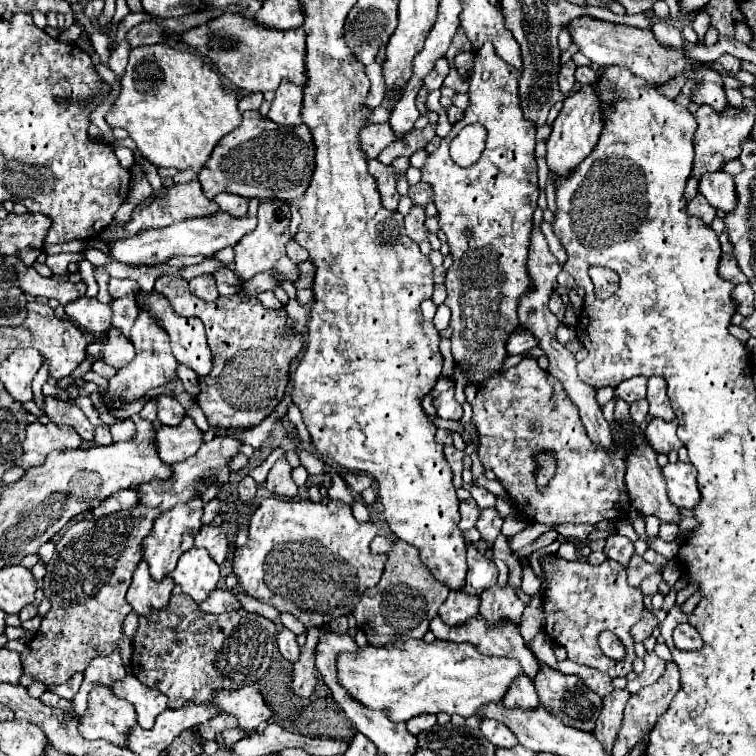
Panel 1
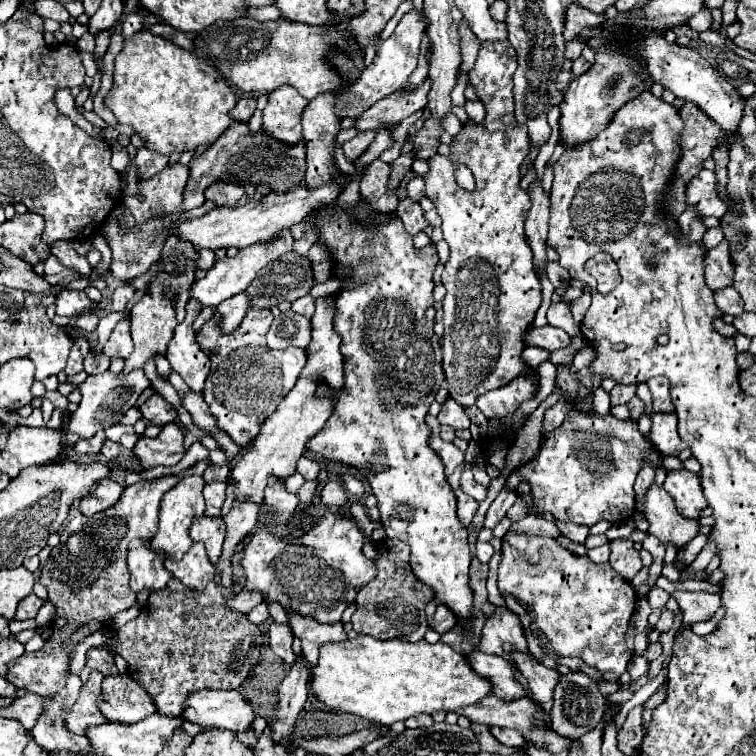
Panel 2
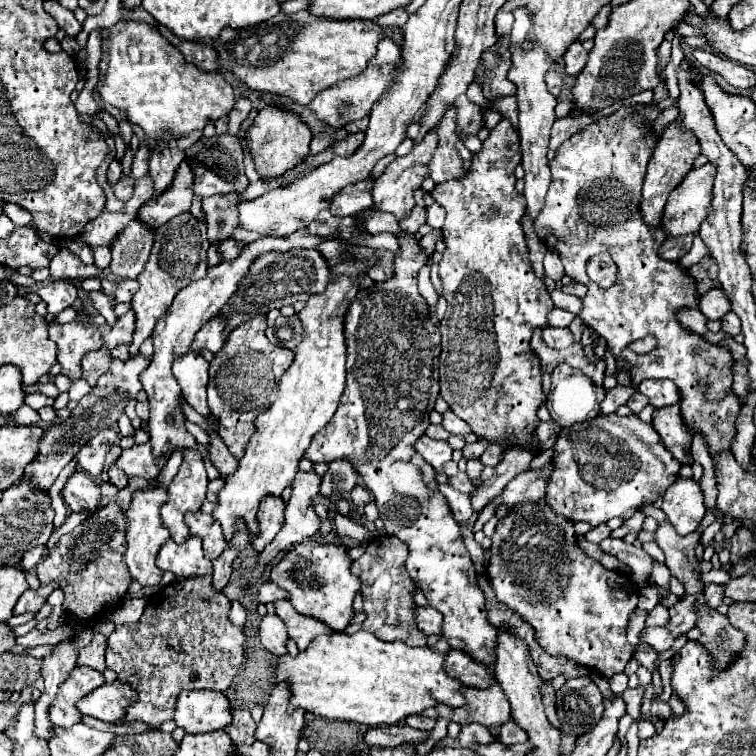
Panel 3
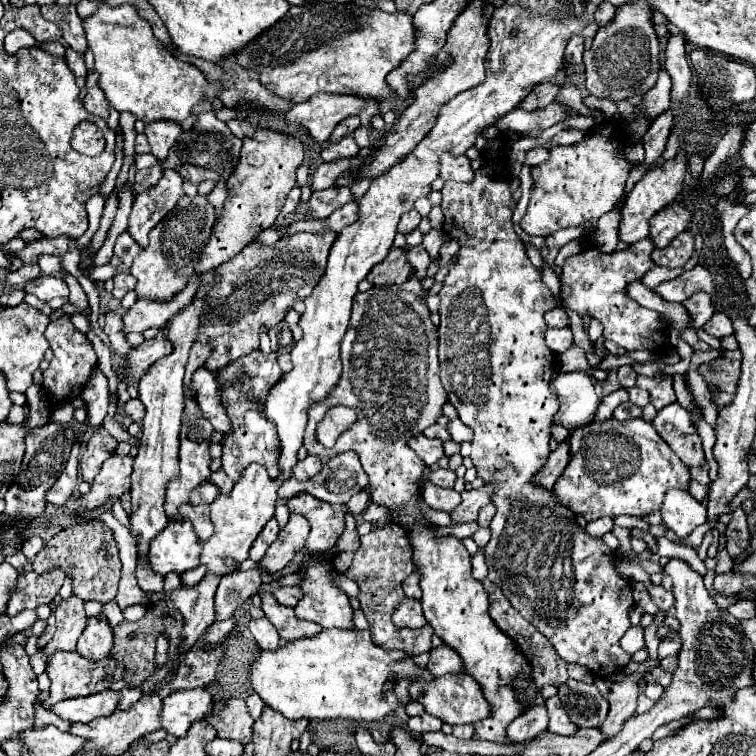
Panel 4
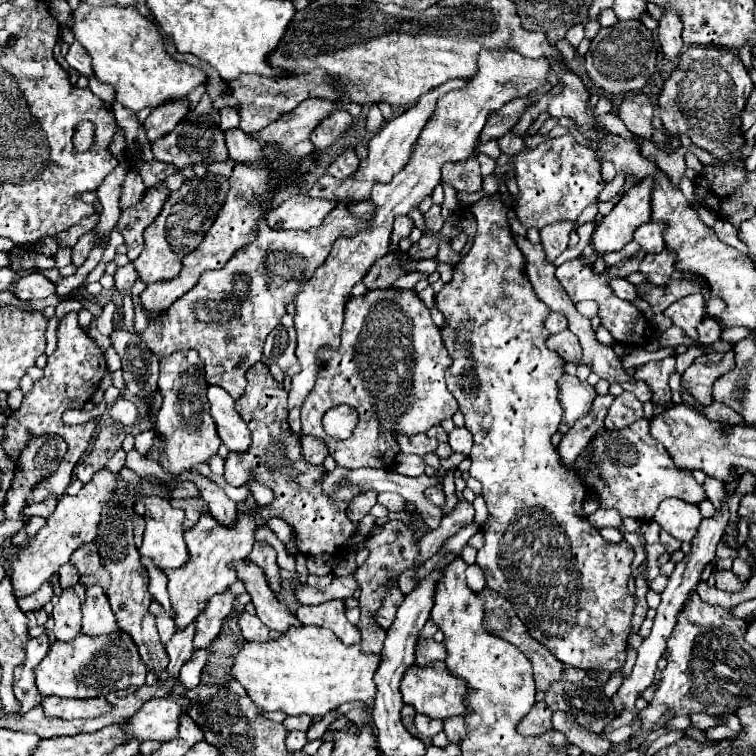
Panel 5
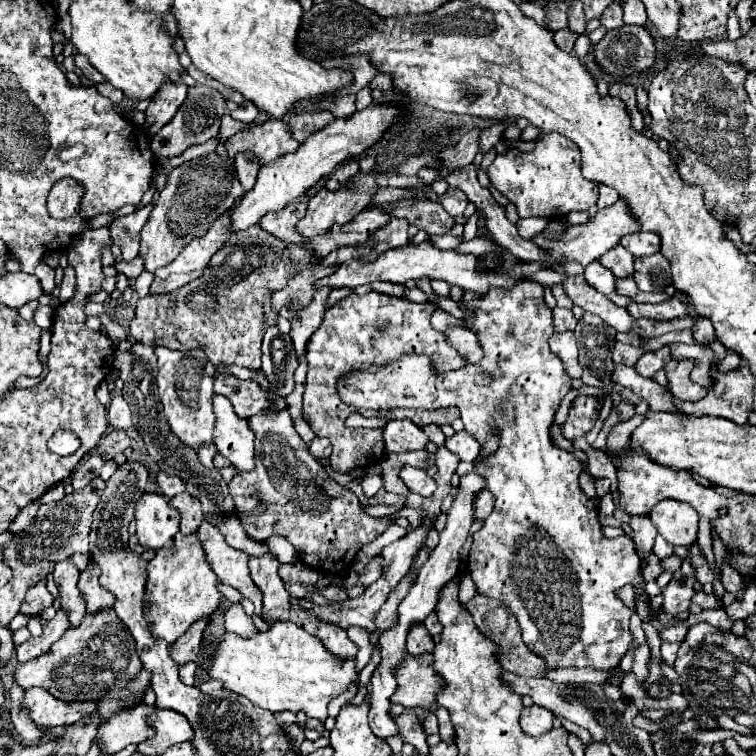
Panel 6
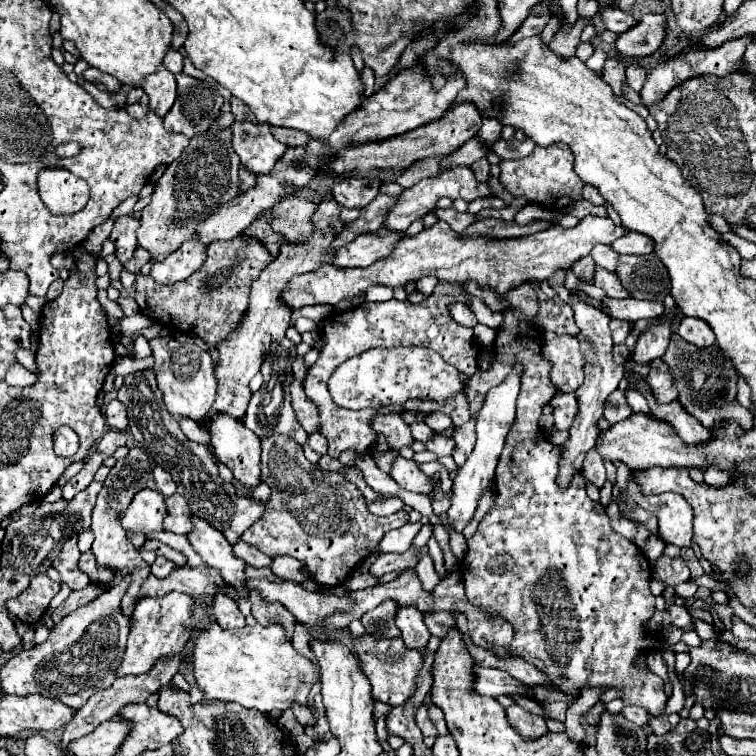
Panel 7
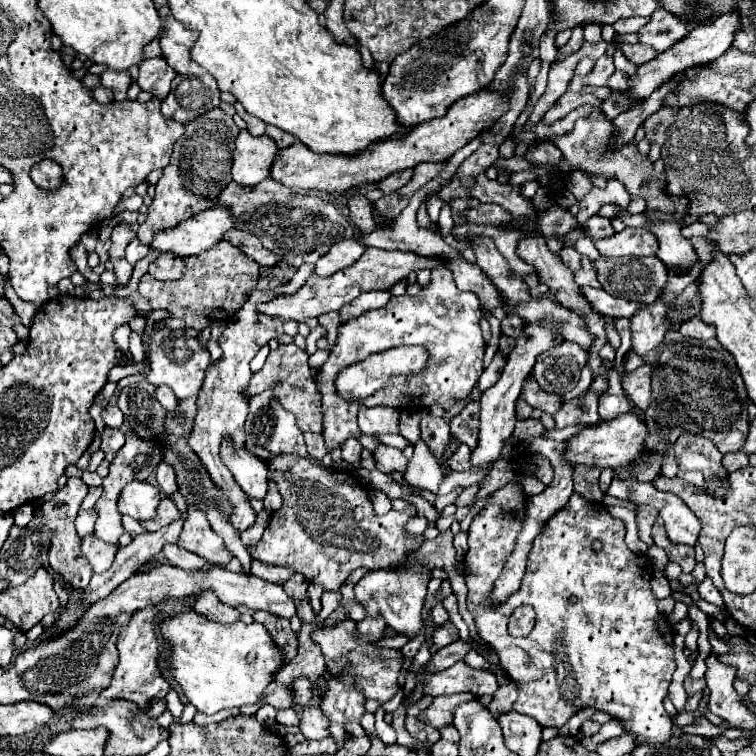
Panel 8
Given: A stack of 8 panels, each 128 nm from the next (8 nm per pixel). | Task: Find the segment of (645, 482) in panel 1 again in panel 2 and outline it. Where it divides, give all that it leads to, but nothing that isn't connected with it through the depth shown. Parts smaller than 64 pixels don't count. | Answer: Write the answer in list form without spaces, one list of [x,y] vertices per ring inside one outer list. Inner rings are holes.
[[[652,484],[646,492],[644,508],[644,516],[650,522],[648,532],[656,536],[664,546],[672,544],[676,550],[680,550],[698,534],[698,522],[682,520],[674,506],[674,500],[670,500],[670,496],[666,496],[666,490],[656,484]]]

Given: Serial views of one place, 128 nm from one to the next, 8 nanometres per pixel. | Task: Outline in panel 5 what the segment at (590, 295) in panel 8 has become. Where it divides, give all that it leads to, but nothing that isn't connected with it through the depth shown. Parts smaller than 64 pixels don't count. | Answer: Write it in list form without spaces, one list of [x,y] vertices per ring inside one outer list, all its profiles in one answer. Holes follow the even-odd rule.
[[[700,294],[684,296],[682,300],[676,300],[664,310],[664,316],[668,316],[676,326],[680,326],[690,338],[698,340],[696,326],[704,318],[704,298]]]

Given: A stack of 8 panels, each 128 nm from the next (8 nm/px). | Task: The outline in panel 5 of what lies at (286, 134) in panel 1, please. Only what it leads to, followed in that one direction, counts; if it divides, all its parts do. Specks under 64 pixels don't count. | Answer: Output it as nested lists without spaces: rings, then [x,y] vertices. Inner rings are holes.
[[[160,182],[158,186],[154,186],[146,192],[146,196],[142,198],[140,204],[130,206],[128,210],[124,210],[120,214],[116,230],[124,236],[124,244],[128,248],[126,256],[130,258],[130,262],[134,262],[138,258],[138,254],[142,252],[142,248],[144,248],[142,232],[144,232],[144,228],[148,228],[154,222],[154,216],[158,216],[158,212],[162,210],[166,196],[168,196],[168,190],[166,190],[164,182]]]

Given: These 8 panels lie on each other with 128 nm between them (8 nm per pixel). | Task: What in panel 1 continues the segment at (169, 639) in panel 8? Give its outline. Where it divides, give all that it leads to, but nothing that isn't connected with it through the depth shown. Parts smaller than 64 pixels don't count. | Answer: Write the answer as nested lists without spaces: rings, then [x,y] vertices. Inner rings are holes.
[[[396,640],[386,646],[366,646],[358,648],[356,652],[340,652],[336,658],[338,668],[338,682],[340,686],[352,696],[356,702],[370,710],[382,710],[394,722],[406,722],[418,714],[458,714],[458,716],[474,716],[478,708],[488,702],[502,702],[506,688],[510,686],[512,678],[522,674],[518,660],[512,658],[494,658],[480,654],[472,644],[456,644],[456,642],[442,642],[434,640],[432,644],[424,640]]]

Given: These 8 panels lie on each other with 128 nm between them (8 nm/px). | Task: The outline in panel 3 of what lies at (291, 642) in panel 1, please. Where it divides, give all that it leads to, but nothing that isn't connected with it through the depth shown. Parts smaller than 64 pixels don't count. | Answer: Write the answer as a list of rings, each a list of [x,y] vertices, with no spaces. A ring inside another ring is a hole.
[[[266,614],[260,622],[260,642],[262,646],[276,654],[276,656],[284,656],[286,650],[286,626],[282,624],[282,620],[276,614]]]

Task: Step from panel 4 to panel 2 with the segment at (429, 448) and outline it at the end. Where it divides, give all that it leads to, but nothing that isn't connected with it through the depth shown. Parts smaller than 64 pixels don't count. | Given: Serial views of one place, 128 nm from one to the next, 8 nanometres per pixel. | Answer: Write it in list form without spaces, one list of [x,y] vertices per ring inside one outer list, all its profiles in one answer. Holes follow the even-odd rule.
[[[427,414],[426,423],[430,428],[430,438],[428,444],[430,448],[440,456],[440,460],[444,462],[444,474],[450,476],[462,462],[464,462],[464,452],[460,452],[452,442],[444,442],[439,436],[440,422],[436,417]]]

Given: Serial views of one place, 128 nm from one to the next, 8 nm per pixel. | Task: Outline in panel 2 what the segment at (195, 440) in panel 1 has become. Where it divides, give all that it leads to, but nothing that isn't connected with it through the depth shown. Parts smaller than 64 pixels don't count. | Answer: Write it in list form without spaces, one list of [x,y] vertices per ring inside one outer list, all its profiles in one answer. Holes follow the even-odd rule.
[[[166,424],[156,438],[140,438],[132,450],[144,470],[156,466],[174,466],[184,456],[184,434],[176,424]]]

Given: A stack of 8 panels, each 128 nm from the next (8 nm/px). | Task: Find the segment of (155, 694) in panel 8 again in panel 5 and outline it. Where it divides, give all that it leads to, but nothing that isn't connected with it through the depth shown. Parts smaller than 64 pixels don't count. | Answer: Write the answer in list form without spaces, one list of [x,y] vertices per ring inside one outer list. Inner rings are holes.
[[[248,498],[244,500],[244,508],[248,514],[238,512],[238,522],[232,528],[222,528],[210,514],[204,514],[194,528],[184,532],[184,542],[190,552],[188,562],[176,570],[164,570],[168,578],[168,596],[174,610],[176,630],[184,630],[204,610],[214,594],[226,592],[236,582],[230,562],[244,560],[250,554],[254,546],[254,532],[258,528],[254,524],[254,508],[258,508],[258,504]]]

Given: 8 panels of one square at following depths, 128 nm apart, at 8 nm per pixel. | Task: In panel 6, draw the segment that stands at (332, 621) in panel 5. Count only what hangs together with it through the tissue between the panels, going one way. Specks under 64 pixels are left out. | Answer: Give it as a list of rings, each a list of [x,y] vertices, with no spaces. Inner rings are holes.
[[[308,620],[304,624],[304,630],[312,636],[316,636],[324,648],[334,654],[338,660],[352,660],[356,658],[356,644],[350,642],[350,638],[346,636],[346,630],[342,628],[334,628],[332,624],[318,624],[318,620]]]

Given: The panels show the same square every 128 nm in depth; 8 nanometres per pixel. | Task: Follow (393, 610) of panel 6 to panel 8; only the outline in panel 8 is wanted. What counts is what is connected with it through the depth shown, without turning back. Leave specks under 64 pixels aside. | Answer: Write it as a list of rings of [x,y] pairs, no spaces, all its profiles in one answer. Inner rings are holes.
[[[366,616],[362,622],[356,624],[356,632],[358,632],[358,638],[364,642],[374,642],[374,640],[380,640],[384,638],[384,630],[386,630],[386,624],[380,620],[380,618],[370,618]]]

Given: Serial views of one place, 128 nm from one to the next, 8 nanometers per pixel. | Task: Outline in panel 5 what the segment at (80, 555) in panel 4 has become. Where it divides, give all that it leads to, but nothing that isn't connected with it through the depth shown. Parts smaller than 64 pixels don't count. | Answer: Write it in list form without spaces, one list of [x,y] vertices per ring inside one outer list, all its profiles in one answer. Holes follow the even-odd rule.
[[[88,544],[86,548],[78,548],[78,552],[74,552],[70,562],[80,572],[80,584],[84,584],[84,586],[98,584],[102,588],[110,586],[110,576],[106,572],[106,568],[102,568],[102,564],[100,564],[98,544]]]

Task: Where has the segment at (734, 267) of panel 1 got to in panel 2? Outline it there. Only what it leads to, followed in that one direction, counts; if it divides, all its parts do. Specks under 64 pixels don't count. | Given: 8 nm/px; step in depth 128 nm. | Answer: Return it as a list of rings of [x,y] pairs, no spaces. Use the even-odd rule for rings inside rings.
[[[722,240],[716,248],[708,250],[708,254],[704,258],[704,276],[706,276],[708,288],[712,288],[712,290],[732,286],[734,264],[730,258],[730,248],[728,248],[726,240]]]

